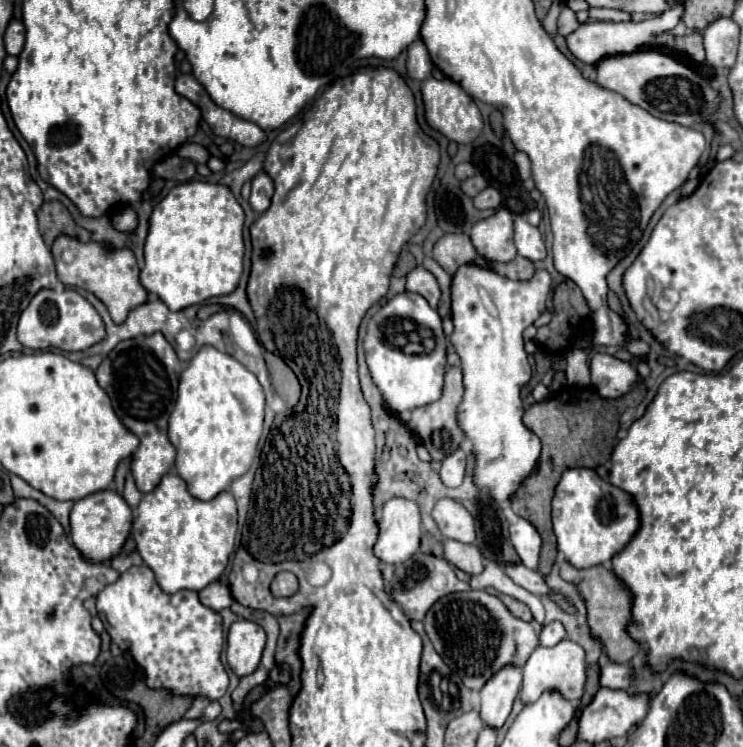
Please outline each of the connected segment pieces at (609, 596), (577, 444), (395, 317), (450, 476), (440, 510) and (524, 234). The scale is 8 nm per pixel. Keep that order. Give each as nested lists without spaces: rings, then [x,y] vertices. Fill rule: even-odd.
[[[563,562],[561,578],[579,586],[581,596],[585,598],[585,604],[587,604],[587,612],[589,612],[589,626],[593,634],[601,638],[603,650],[609,654],[609,658],[619,664],[629,662],[641,648],[639,642],[627,634],[627,626],[631,624],[631,606],[633,606],[633,594],[629,592],[629,588],[615,576],[611,566],[607,568],[603,564],[579,570],[571,566],[569,562]]]
[[[587,390],[587,396],[571,402],[561,402],[555,398],[549,398],[545,402],[533,404],[529,410],[525,410],[523,422],[529,430],[533,430],[539,438],[543,438],[543,452],[541,462],[535,468],[535,472],[519,486],[519,492],[511,500],[511,508],[515,514],[531,520],[535,528],[539,528],[539,534],[543,538],[541,548],[541,560],[539,560],[539,572],[547,576],[551,572],[551,566],[555,564],[557,556],[557,542],[551,528],[551,500],[555,486],[561,478],[561,474],[573,466],[573,468],[597,468],[603,466],[617,444],[617,430],[619,430],[619,416],[625,408],[629,408],[631,400],[629,396],[621,398],[601,398],[595,390]]]
[[[413,292],[393,296],[371,318],[363,348],[373,382],[393,412],[413,410],[439,400],[447,366],[447,342],[441,328],[441,316],[427,304],[423,296]],[[395,342],[407,344],[395,346]]]
[[[457,448],[451,456],[447,456],[447,460],[443,460],[441,480],[449,488],[455,488],[461,486],[463,476],[465,476],[465,448]]]
[[[443,498],[433,508],[433,520],[437,522],[443,538],[453,538],[465,544],[475,542],[475,522],[471,512],[457,500]]]
[[[517,218],[513,226],[515,226],[515,248],[517,248],[519,256],[529,258],[531,262],[545,260],[547,250],[545,250],[541,232],[523,218]]]

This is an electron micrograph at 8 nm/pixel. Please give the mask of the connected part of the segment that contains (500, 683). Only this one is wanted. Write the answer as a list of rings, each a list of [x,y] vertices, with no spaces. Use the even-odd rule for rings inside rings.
[[[501,668],[481,690],[481,720],[485,726],[501,730],[507,722],[513,702],[521,690],[521,670]]]

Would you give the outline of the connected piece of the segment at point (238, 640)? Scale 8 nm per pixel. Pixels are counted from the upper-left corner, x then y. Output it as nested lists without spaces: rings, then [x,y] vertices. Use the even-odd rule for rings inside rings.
[[[237,620],[231,624],[227,638],[227,662],[239,678],[257,670],[265,642],[265,630],[259,624],[249,620]]]

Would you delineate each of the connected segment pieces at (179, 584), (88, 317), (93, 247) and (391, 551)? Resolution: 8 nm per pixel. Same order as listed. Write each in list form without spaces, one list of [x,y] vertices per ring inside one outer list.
[[[165,474],[153,492],[143,494],[137,506],[137,518],[131,536],[137,542],[137,552],[153,570],[159,588],[167,594],[179,590],[203,590],[215,582],[233,552],[237,532],[237,506],[229,492],[221,492],[209,502],[197,500],[187,492],[179,476]]]
[[[71,288],[63,292],[41,290],[33,296],[29,306],[21,312],[19,326],[17,326],[17,340],[25,348],[33,348],[33,350],[61,348],[69,352],[79,352],[103,340],[103,320],[95,312],[95,308]]]
[[[59,236],[53,244],[53,258],[57,266],[57,278],[71,288],[83,288],[95,294],[109,310],[115,324],[125,322],[127,314],[147,302],[147,290],[139,282],[139,266],[131,250],[105,250],[97,242],[81,244],[75,238]]]
[[[389,500],[381,508],[379,536],[375,542],[375,556],[385,564],[401,564],[419,550],[421,540],[419,506],[411,500]]]

